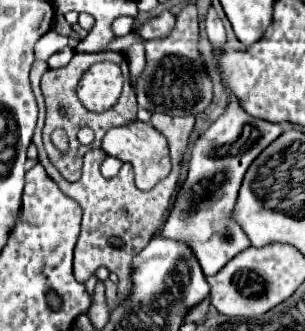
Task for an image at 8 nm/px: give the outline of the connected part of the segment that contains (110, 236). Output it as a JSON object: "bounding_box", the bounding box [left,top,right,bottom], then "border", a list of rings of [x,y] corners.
{"bounding_box":[30,62,194,302],"border":[[[34,62],[32,70],[30,70],[30,84],[32,84],[34,96],[38,100],[38,108],[40,108],[40,116],[38,116],[38,124],[36,124],[36,132],[34,132],[32,142],[38,146],[40,164],[46,168],[48,176],[58,184],[58,188],[66,196],[76,200],[84,212],[82,214],[82,232],[80,232],[78,244],[74,248],[74,278],[84,284],[100,266],[106,266],[108,270],[118,274],[118,278],[120,278],[118,300],[124,302],[124,298],[128,298],[128,294],[132,290],[132,258],[140,250],[144,250],[144,244],[148,244],[152,240],[152,236],[162,228],[162,224],[168,216],[168,210],[172,206],[172,194],[176,192],[180,168],[182,168],[182,156],[188,148],[188,140],[190,140],[190,134],[194,130],[194,116],[168,116],[168,114],[158,114],[158,112],[152,114],[152,126],[166,136],[166,140],[170,144],[170,156],[172,156],[172,172],[162,182],[158,182],[154,186],[154,190],[148,190],[148,192],[136,190],[134,174],[128,168],[128,164],[124,164],[120,168],[118,176],[114,176],[110,180],[104,178],[100,174],[100,162],[106,158],[104,150],[86,152],[80,180],[68,182],[56,170],[56,166],[50,162],[50,158],[42,146],[42,126],[44,126],[46,108],[44,108],[44,98],[40,92],[40,78],[46,70],[48,70],[46,62]]]}

